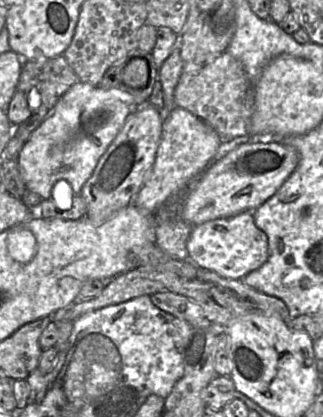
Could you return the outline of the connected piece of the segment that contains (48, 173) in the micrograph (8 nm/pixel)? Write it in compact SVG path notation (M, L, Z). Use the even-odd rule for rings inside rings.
M82 82L72 85L44 118L41 125L32 132L18 156L19 172L26 189L37 193L43 200L50 198L56 200L56 197L52 197L52 189L57 181L65 180L70 184L74 194L80 194L99 159L116 138L128 116L137 108L131 107L114 96L109 90L101 89L98 86Z

